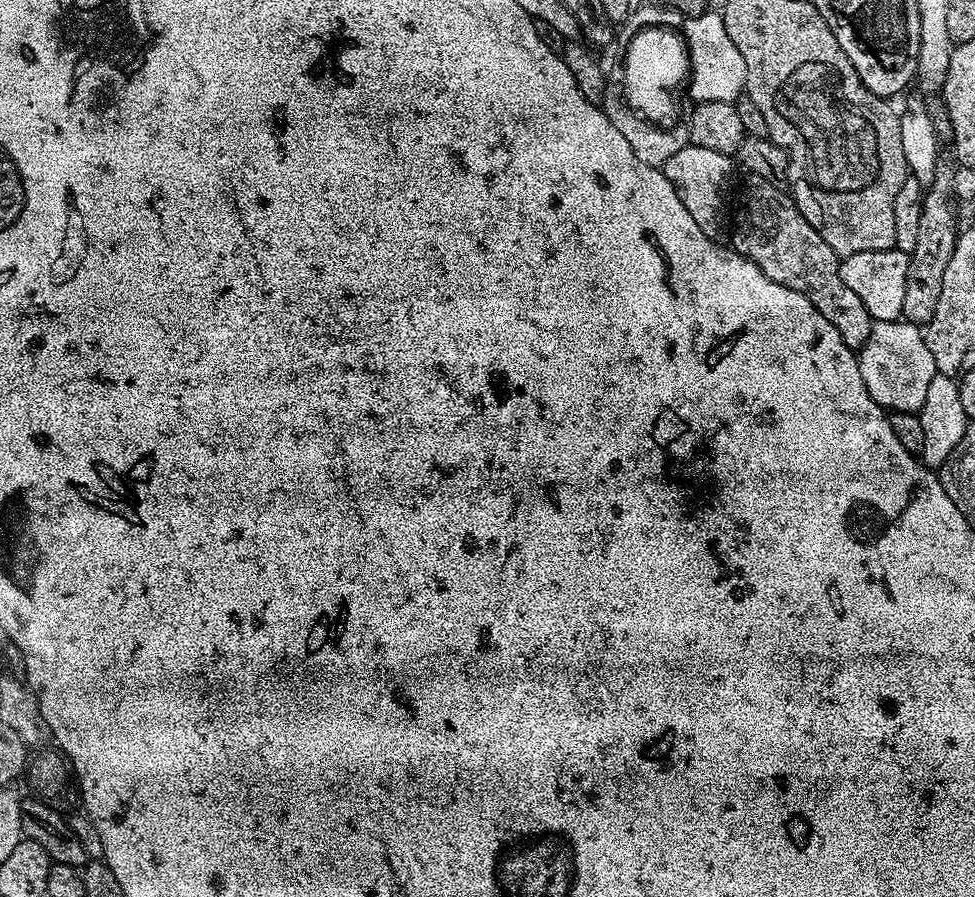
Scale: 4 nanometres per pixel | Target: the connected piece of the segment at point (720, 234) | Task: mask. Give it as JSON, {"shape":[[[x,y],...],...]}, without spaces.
{"shape":[[[689,143],[687,148],[678,150],[662,166],[666,178],[674,186],[674,190],[682,199],[686,210],[693,215],[694,222],[701,227],[702,234],[711,240],[723,241],[728,234],[728,217],[726,218],[726,196],[728,179],[732,176],[734,160],[727,152],[706,150],[702,146]]]}

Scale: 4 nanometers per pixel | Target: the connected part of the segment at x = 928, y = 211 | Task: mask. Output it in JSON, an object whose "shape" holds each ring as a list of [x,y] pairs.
{"shape":[[[940,162],[936,165],[936,176],[931,184],[927,185],[922,206],[922,223],[918,229],[918,242],[908,257],[906,298],[902,316],[911,324],[921,326],[928,325],[934,318],[934,310],[938,310],[938,297],[942,294],[942,274],[946,274],[946,266],[950,262],[950,254],[954,254],[958,235],[956,212],[952,209],[952,187],[955,186],[956,180],[944,164]]]}

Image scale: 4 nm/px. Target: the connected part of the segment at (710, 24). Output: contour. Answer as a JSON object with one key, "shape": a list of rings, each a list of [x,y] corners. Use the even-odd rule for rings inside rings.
{"shape":[[[705,10],[687,17],[682,27],[682,39],[686,45],[690,75],[686,81],[686,92],[693,96],[693,101],[726,102],[731,104],[740,99],[746,82],[746,67],[738,46],[734,46],[730,34],[726,34],[724,17],[719,11]]]}

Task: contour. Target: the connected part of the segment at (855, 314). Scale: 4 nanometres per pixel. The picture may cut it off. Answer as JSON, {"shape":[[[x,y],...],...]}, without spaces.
{"shape":[[[754,175],[747,179],[744,197],[736,208],[736,221],[733,219],[730,224],[731,247],[754,262],[766,278],[810,298],[818,314],[822,314],[822,318],[828,319],[834,330],[842,334],[846,346],[853,350],[863,348],[874,321],[866,306],[862,306],[862,298],[858,298],[858,294],[854,294],[840,277],[841,257],[830,250],[819,227],[804,217],[805,213],[795,199],[785,189],[784,193],[779,183]]]}

